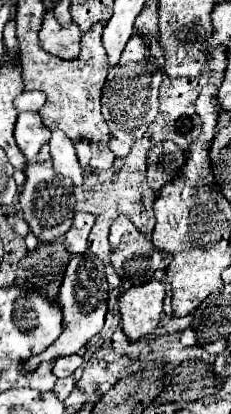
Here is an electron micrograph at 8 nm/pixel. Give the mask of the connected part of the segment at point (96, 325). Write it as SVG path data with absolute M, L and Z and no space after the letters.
M86 251L84 255L72 255L70 263L66 267L66 275L58 293L58 305L62 311L62 333L60 337L40 355L32 355L26 363L26 369L36 369L38 363L42 361L52 361L58 359L62 355L72 355L78 353L78 349L82 345L86 345L96 333L100 333L102 325L104 325L104 315L106 315L106 299L108 299L108 283L106 283L106 275L104 275L104 265L100 263L100 259L96 259L96 255L90 255L90 251Z

